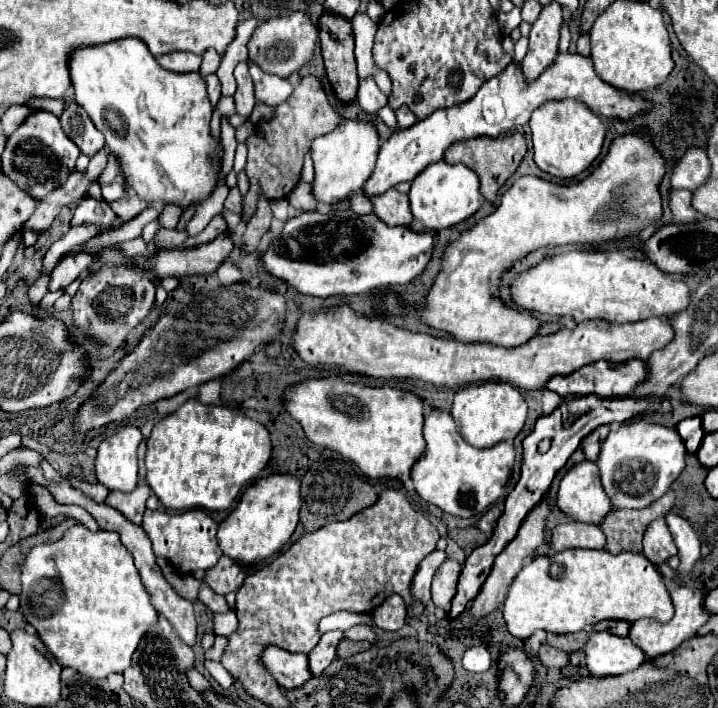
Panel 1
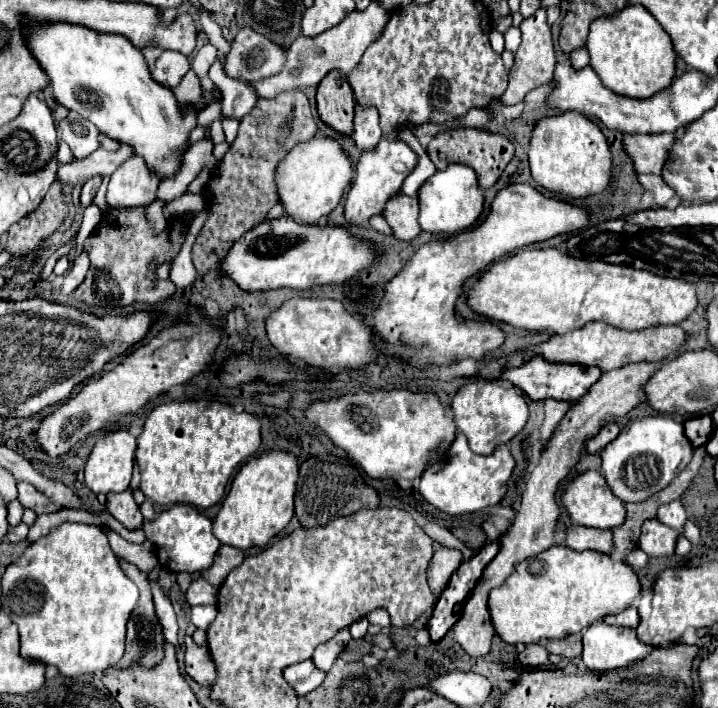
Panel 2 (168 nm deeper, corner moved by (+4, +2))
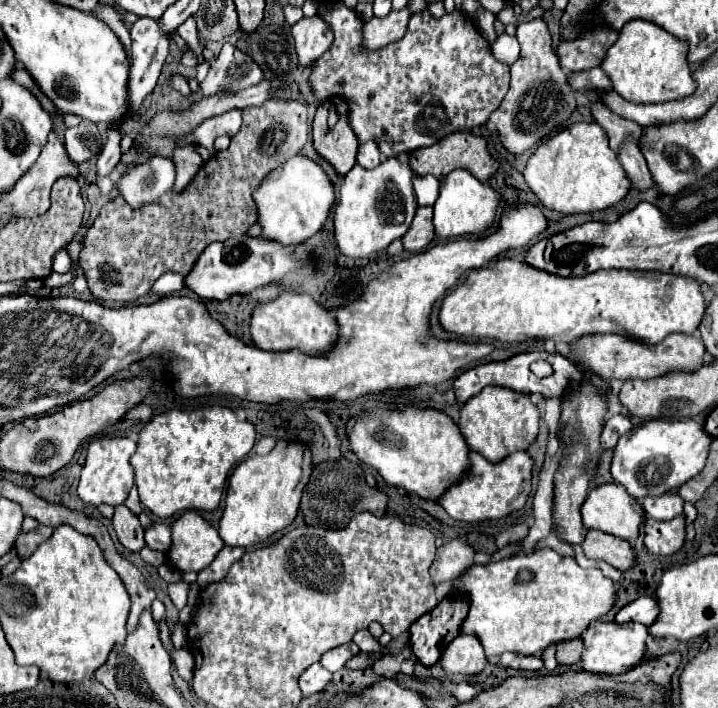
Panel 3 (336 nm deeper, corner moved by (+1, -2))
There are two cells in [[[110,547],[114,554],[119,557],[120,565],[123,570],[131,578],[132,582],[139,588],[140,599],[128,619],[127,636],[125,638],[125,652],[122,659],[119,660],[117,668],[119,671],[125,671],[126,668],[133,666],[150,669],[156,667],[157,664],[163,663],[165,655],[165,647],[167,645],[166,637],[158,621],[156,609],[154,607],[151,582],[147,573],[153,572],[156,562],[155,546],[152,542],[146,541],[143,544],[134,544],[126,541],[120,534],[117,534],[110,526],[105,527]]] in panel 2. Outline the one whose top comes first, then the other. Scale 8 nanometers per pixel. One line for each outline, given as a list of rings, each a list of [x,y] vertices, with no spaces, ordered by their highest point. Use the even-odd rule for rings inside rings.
[[[110,526],[105,527],[110,547],[119,559],[128,561],[143,572],[153,572],[156,562],[155,546],[152,542],[146,541],[143,544],[134,544],[126,541],[120,534],[117,534]]]
[[[119,559],[121,567],[132,582],[139,588],[140,599],[128,619],[127,636],[125,638],[125,652],[122,659],[119,660],[117,668],[119,671],[125,671],[126,668],[133,666],[150,669],[156,667],[157,664],[163,663],[165,655],[165,647],[167,645],[166,637],[158,621],[156,609],[154,607],[151,582],[147,576],[147,572],[139,570],[138,567],[129,564],[128,561]]]

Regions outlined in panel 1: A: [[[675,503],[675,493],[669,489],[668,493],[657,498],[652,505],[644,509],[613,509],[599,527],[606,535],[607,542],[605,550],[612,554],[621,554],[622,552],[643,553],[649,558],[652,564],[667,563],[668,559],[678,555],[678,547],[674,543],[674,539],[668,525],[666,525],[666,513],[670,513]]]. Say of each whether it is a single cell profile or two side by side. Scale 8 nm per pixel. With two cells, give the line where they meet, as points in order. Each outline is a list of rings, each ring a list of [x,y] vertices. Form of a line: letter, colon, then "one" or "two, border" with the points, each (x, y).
A: two, border (664, 517), (660, 516), (654, 519), (643, 531), (643, 552)

